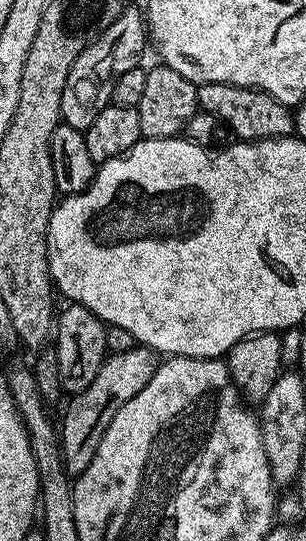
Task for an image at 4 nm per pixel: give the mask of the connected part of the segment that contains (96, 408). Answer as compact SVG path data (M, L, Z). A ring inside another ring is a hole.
M146 347L112 353L97 371L97 379L93 379L85 391L74 394L68 400L71 402L63 413L63 426L60 424L57 429L63 464L68 474L81 474L89 463L93 463L97 443L101 443L101 435L105 435L113 415L117 415L117 411L121 411L121 407L125 407L125 403L129 403L129 399L133 399L133 395L137 395L137 391L141 391L149 379L153 379L160 360L160 354Z

